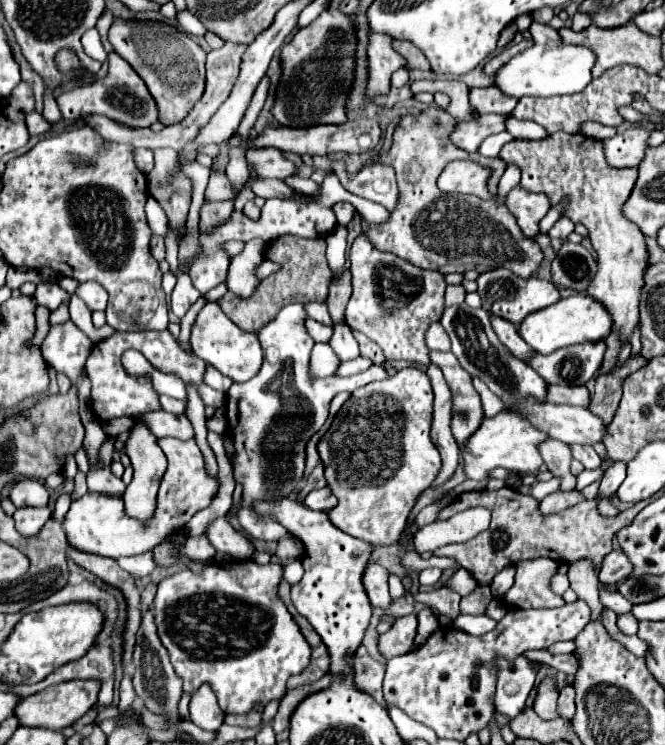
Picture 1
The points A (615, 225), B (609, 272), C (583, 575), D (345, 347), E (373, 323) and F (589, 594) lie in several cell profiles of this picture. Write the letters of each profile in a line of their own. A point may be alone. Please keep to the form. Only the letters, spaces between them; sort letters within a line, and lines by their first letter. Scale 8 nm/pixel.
A B
C F
D
E

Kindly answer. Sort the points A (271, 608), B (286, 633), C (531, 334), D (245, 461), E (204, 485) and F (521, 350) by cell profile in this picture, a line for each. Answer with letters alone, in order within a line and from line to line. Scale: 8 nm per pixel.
A B
C
D
E
F

